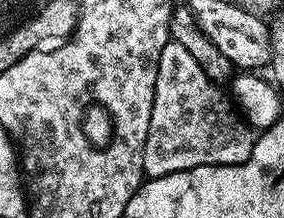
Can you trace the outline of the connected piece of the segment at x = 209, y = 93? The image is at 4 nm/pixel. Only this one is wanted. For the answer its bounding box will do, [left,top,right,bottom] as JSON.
[144,42,254,179]

